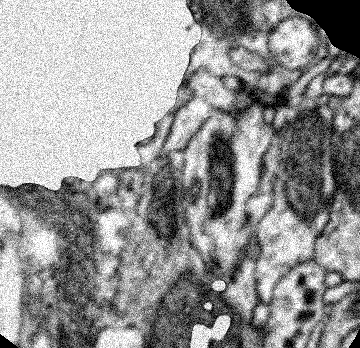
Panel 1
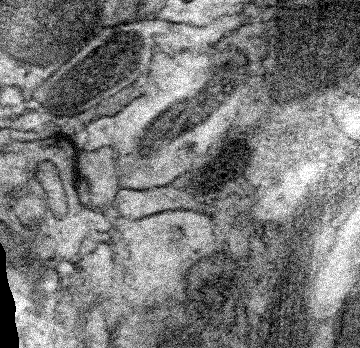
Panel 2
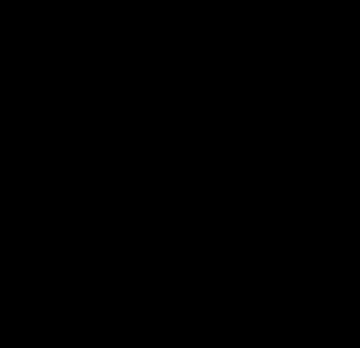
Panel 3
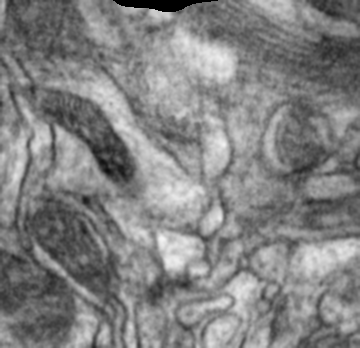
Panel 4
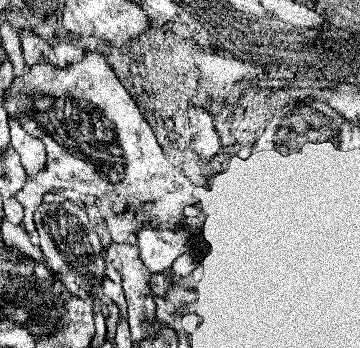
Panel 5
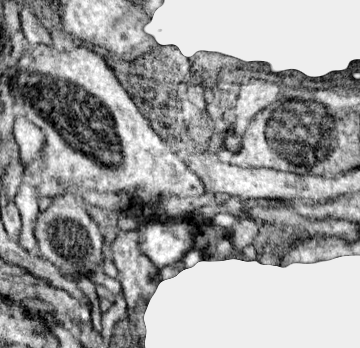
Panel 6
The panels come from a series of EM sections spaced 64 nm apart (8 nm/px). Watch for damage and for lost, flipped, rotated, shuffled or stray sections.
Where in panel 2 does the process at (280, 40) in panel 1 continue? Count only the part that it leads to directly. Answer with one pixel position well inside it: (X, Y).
(12, 170)

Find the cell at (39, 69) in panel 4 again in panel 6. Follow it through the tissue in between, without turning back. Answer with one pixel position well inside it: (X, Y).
(35, 31)

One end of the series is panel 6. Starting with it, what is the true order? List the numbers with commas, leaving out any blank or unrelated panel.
6, 5, 4, 2, 1

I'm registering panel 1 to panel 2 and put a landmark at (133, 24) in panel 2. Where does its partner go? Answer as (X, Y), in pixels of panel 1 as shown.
(323, 227)

